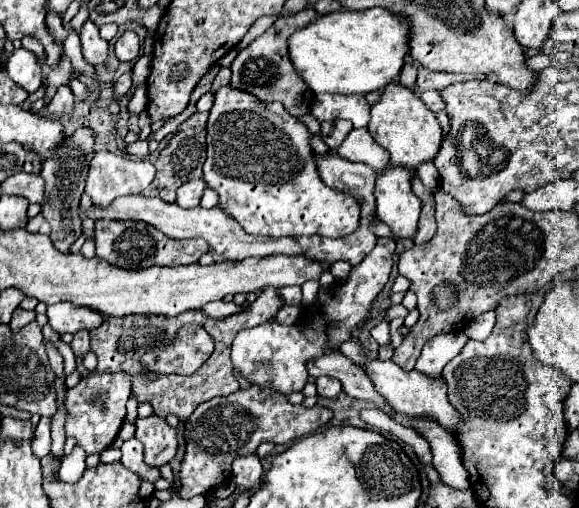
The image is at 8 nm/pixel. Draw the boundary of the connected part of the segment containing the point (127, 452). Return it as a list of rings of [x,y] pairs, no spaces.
[[[135,437],[124,441],[120,450],[122,453],[120,462],[122,462],[128,470],[136,472],[140,478],[146,478],[146,480],[150,480],[150,482],[156,482],[156,480],[158,480],[160,470],[144,462],[143,445]]]

